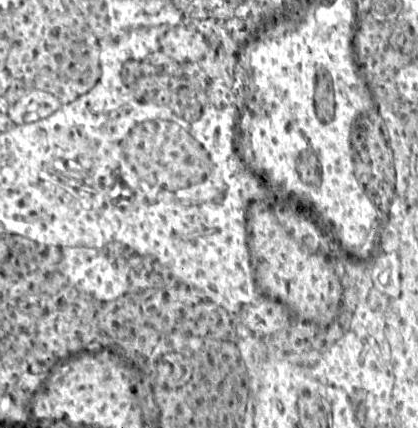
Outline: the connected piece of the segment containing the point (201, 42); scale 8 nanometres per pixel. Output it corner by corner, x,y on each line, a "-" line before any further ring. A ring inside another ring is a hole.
183,24
171,27
159,43
164,54
181,64
198,63
209,48
208,41
200,32

